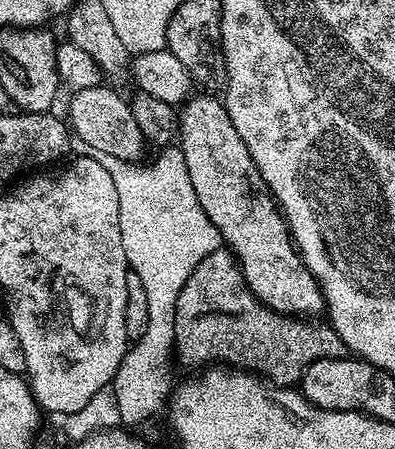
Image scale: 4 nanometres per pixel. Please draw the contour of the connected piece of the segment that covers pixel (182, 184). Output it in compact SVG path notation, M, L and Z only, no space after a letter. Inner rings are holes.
M171 144L165 147L164 153L164 174L121 174L115 172L112 181L116 183L116 196L120 196L120 240L124 240L124 252L126 253L127 267L136 276L140 276L140 284L144 284L144 292L148 295L148 328L144 331L144 336L140 336L140 340L133 343L127 349L125 356L120 360L119 370L115 372L112 381L112 389L116 396L116 408L118 409L116 418L123 427L134 428L141 422L146 422L149 418L154 418L158 413L165 411L168 406L168 399L172 393L172 381L170 382L170 374L166 371L166 364L174 354L174 325L176 324L176 300L180 300L180 292L184 288L184 284L188 284L188 276L192 276L192 272L196 268L196 264L200 264L200 260L204 260L204 256L208 256L212 251L219 249L220 239L218 229L212 224L212 220L208 220L208 216L204 212L204 208L200 206L200 200L196 197L196 190L192 187L191 176L188 174L186 162L183 160L183 152L181 147Z

